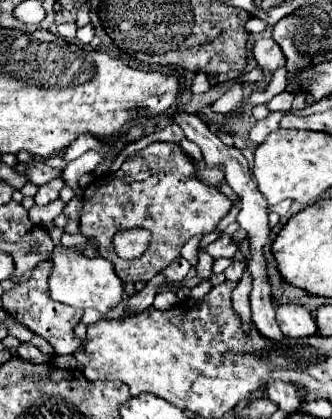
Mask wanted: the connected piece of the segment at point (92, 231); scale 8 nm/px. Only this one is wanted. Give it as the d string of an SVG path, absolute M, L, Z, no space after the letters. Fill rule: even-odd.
M154 141L136 155L128 157L116 173L94 179L84 189L80 231L98 241L100 257L114 265L116 275L124 283L148 283L180 257L180 249L190 237L214 231L228 215L230 207L232 201L224 193L198 179L192 159L178 143ZM136 227L148 229L152 233L152 241L142 257L132 261L120 259L114 251L114 235Z

